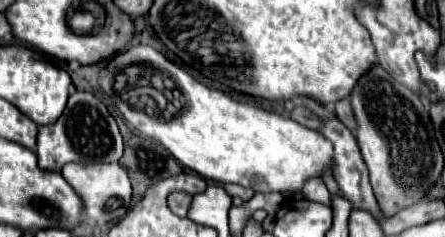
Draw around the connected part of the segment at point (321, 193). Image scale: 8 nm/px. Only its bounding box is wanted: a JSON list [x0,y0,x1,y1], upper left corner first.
[300,178,330,206]

